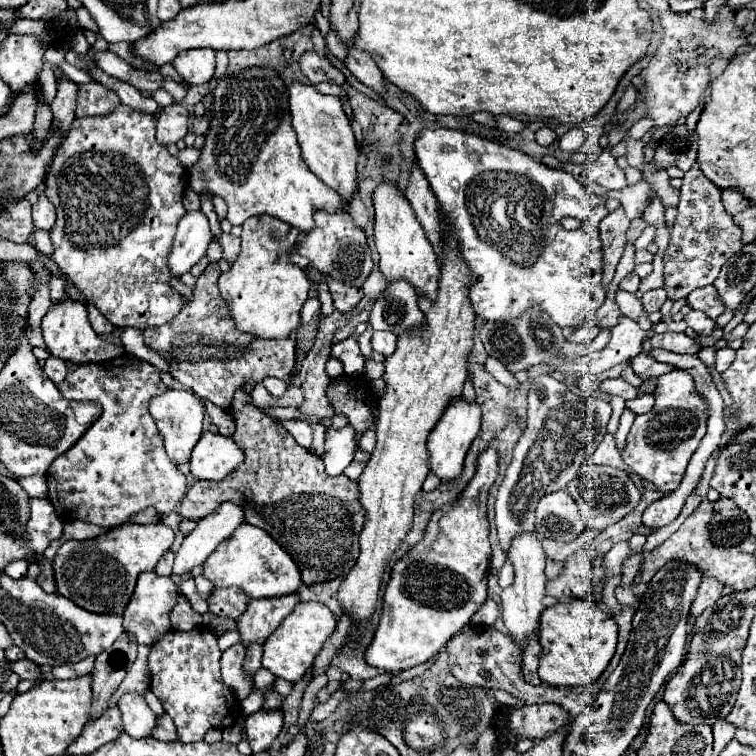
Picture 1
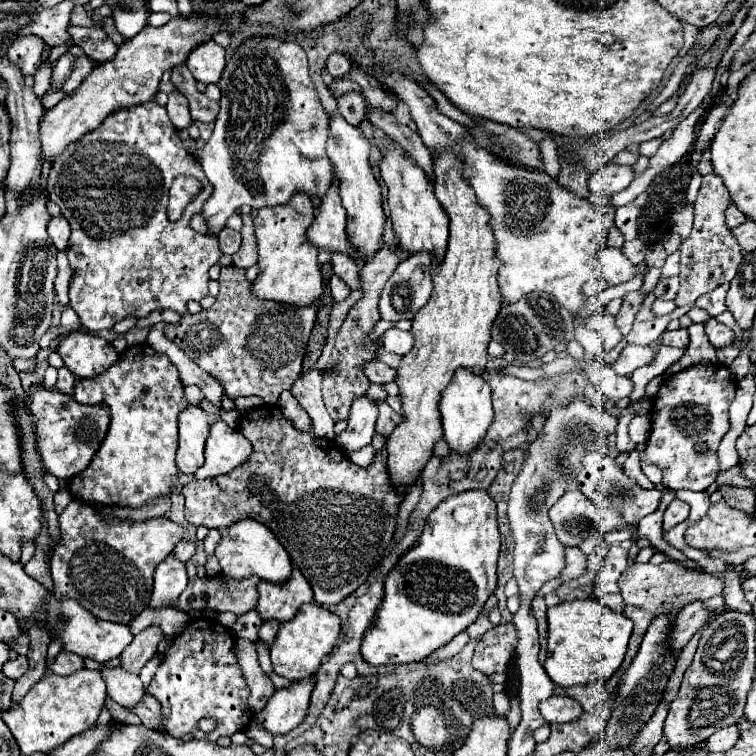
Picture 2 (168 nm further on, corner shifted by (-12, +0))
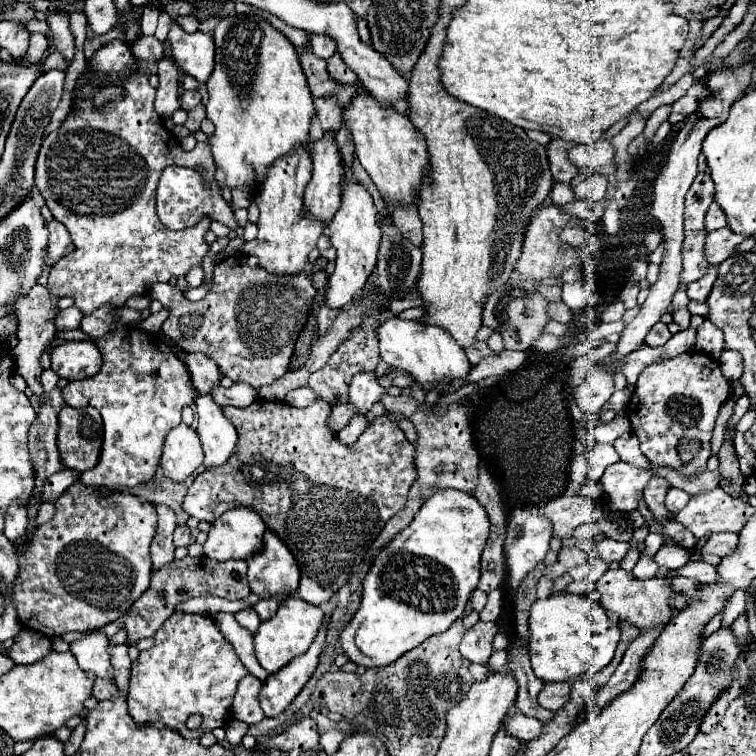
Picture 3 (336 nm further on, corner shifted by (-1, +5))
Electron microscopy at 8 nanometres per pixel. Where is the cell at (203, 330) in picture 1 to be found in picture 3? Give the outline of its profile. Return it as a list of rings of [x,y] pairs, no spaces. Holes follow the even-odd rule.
[[[243,256],[215,264],[213,288],[199,302],[189,302],[183,292],[171,284],[157,284],[149,290],[149,298],[159,300],[169,310],[169,318],[163,322],[163,334],[167,334],[177,348],[209,354],[223,376],[233,382],[245,382],[255,390],[273,384],[287,372],[313,296],[315,288],[311,276],[305,272],[277,278],[259,266],[249,268]],[[239,306],[241,312],[237,318]]]

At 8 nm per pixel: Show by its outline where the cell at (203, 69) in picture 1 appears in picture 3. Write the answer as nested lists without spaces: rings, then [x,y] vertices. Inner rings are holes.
[[[173,18],[168,38],[171,42],[171,58],[185,74],[193,76],[201,84],[207,82],[211,70],[213,70],[213,58],[215,58],[215,44],[209,34],[195,32],[187,34],[176,18]]]

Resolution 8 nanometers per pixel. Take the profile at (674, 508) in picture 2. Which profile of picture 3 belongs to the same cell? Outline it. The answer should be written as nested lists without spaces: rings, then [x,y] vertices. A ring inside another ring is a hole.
[[[671,488],[669,492],[667,492],[667,498],[665,498],[665,506],[667,506],[667,510],[669,512],[679,512],[679,510],[683,510],[683,506],[689,502],[689,494],[687,492],[683,492],[683,490],[679,490],[679,488]]]

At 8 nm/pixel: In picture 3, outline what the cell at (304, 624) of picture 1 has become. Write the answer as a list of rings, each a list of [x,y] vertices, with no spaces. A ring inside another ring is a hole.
[[[289,596],[277,610],[277,614],[271,620],[261,622],[257,634],[255,634],[255,652],[257,652],[257,660],[259,664],[269,672],[277,672],[283,666],[287,666],[293,658],[305,654],[311,646],[311,642],[315,640],[321,622],[323,622],[325,614],[321,608],[303,602],[299,596]]]

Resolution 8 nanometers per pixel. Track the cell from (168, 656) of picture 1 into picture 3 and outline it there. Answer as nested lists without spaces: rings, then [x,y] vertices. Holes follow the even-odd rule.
[[[175,612],[155,632],[155,646],[141,652],[133,664],[129,714],[137,724],[163,722],[169,728],[179,728],[185,738],[201,738],[201,734],[227,724],[237,684],[247,674],[235,648],[225,640],[211,616]],[[191,714],[201,714],[203,718],[197,730],[185,726]]]

